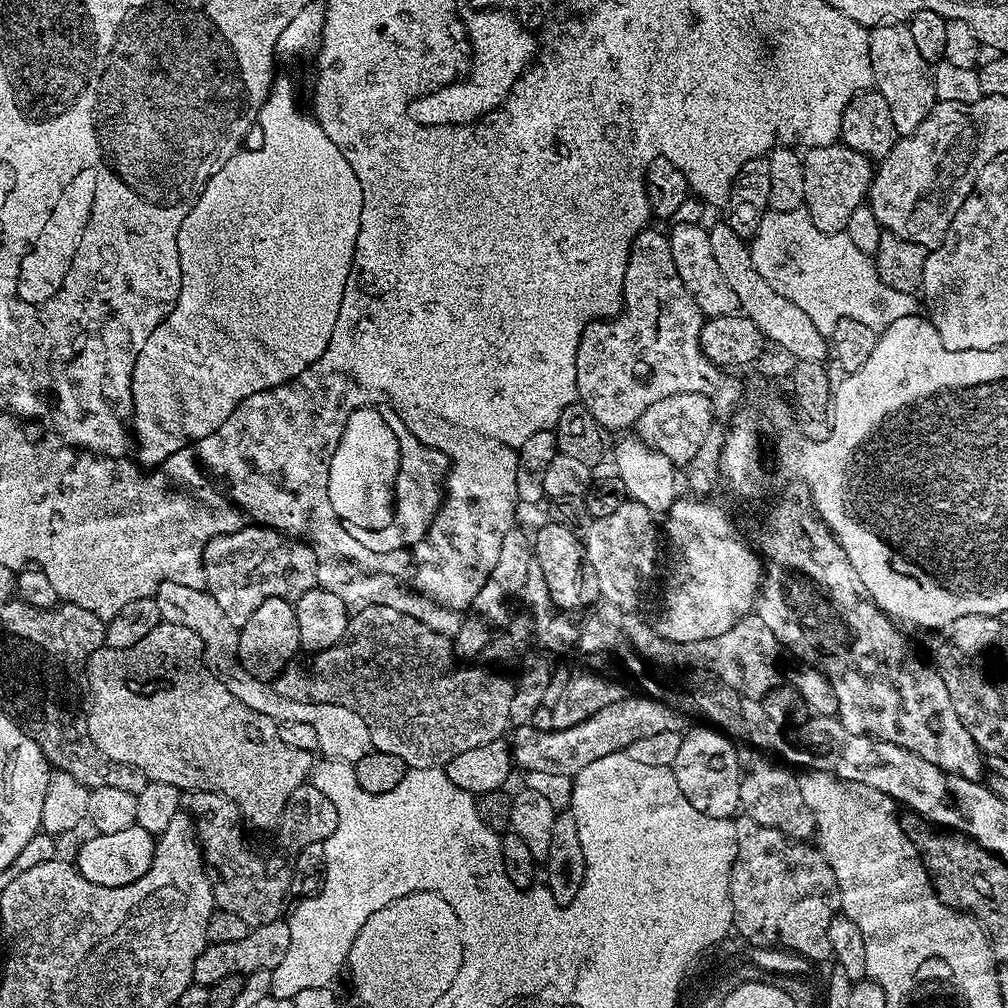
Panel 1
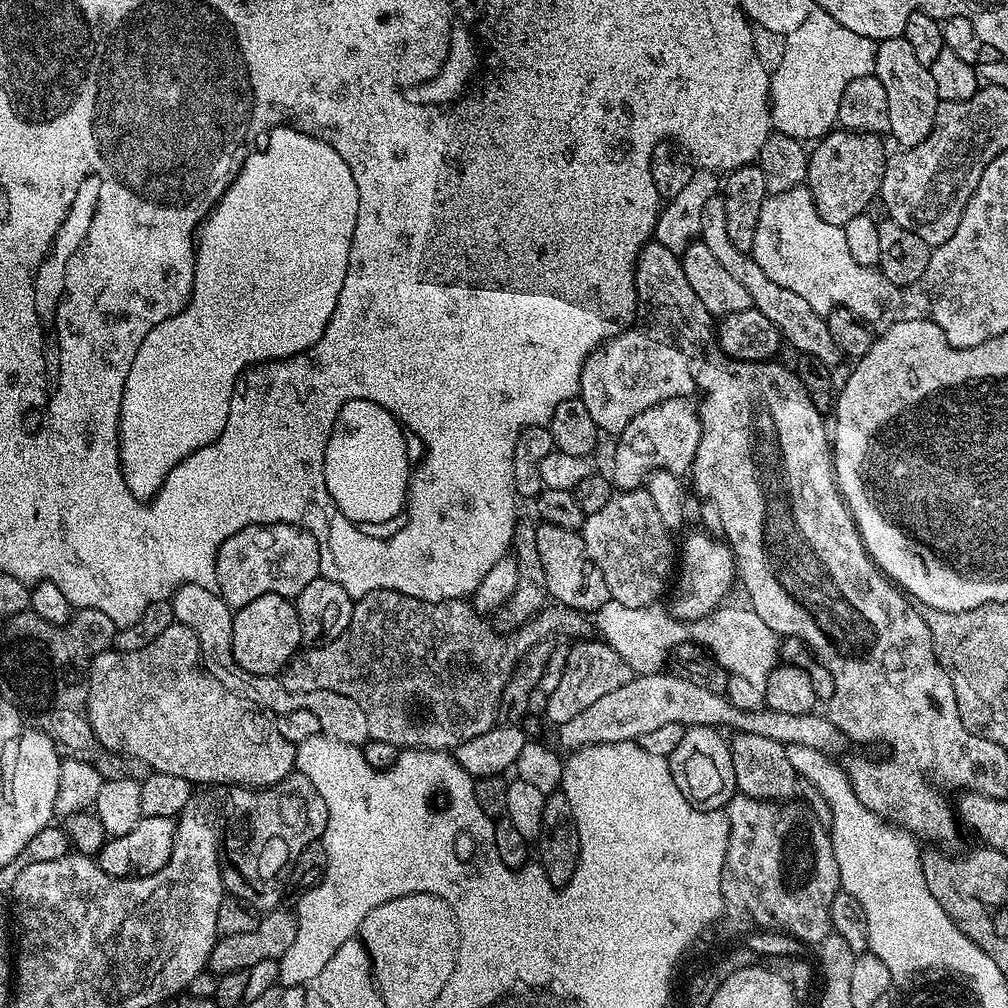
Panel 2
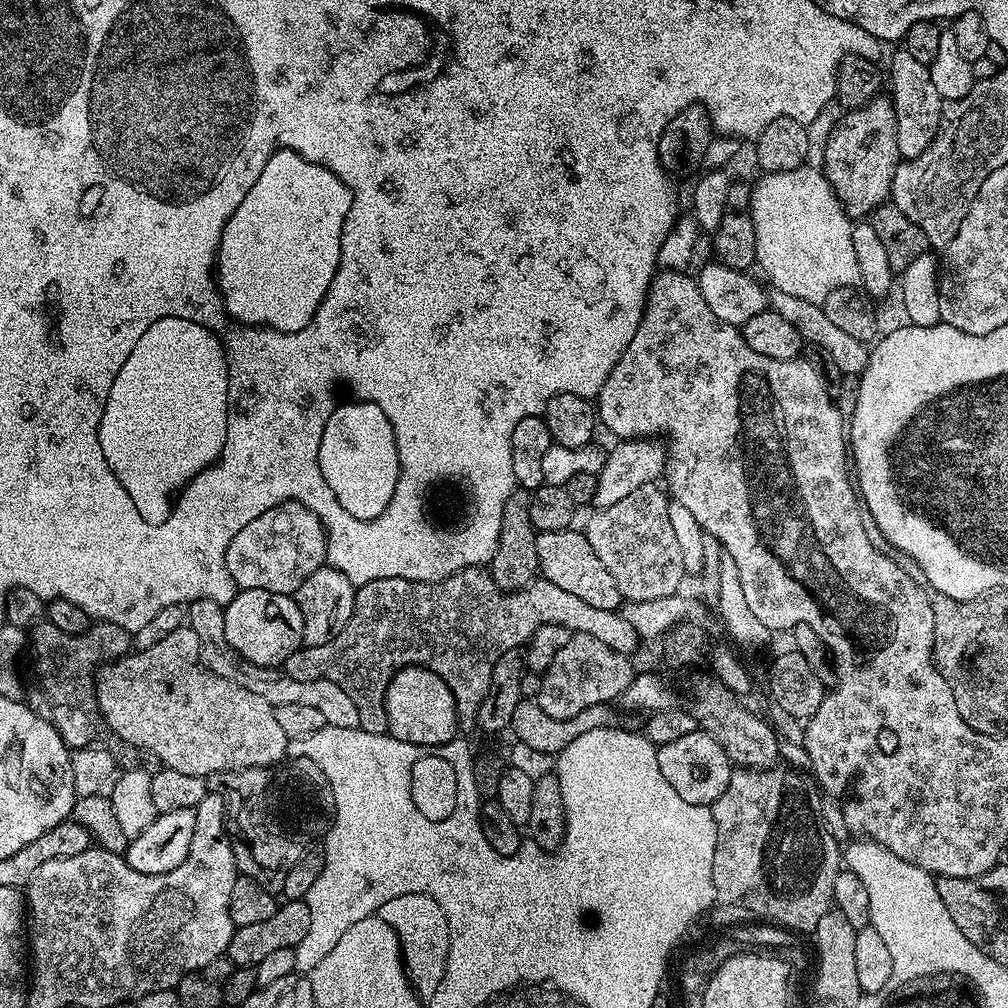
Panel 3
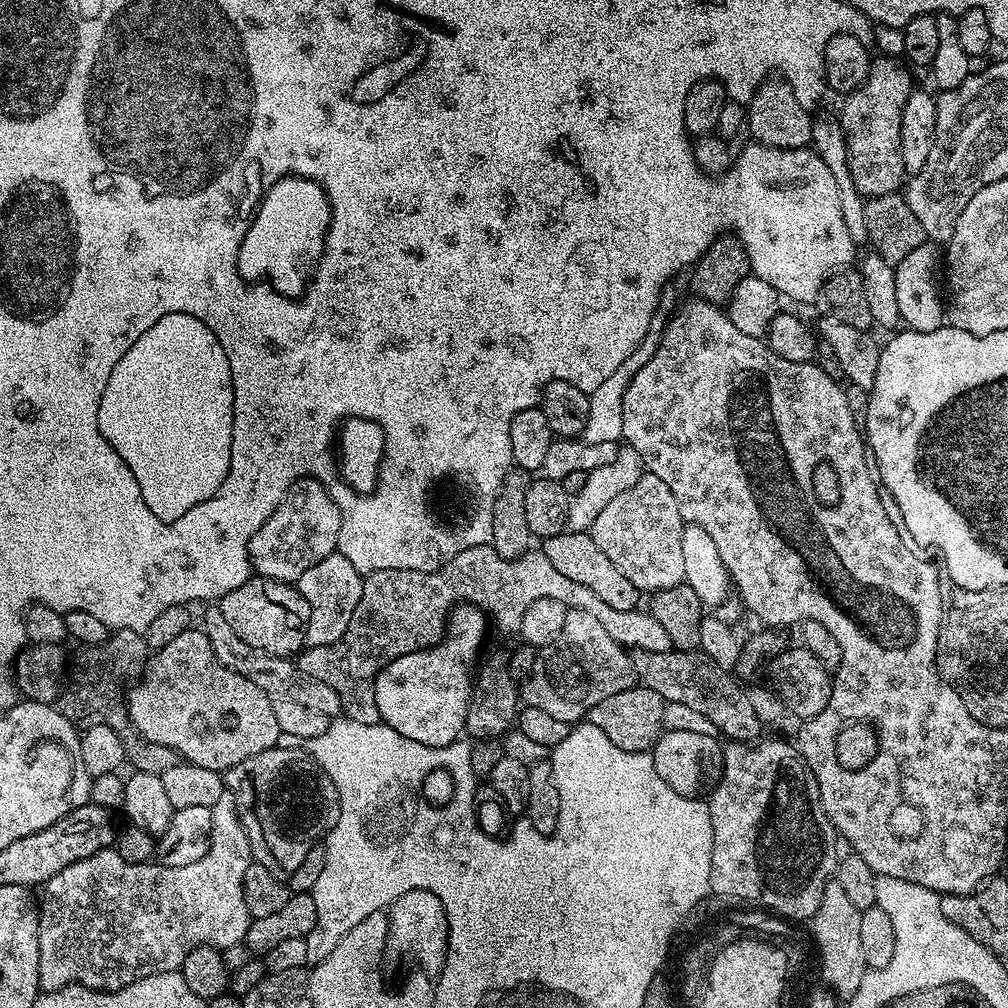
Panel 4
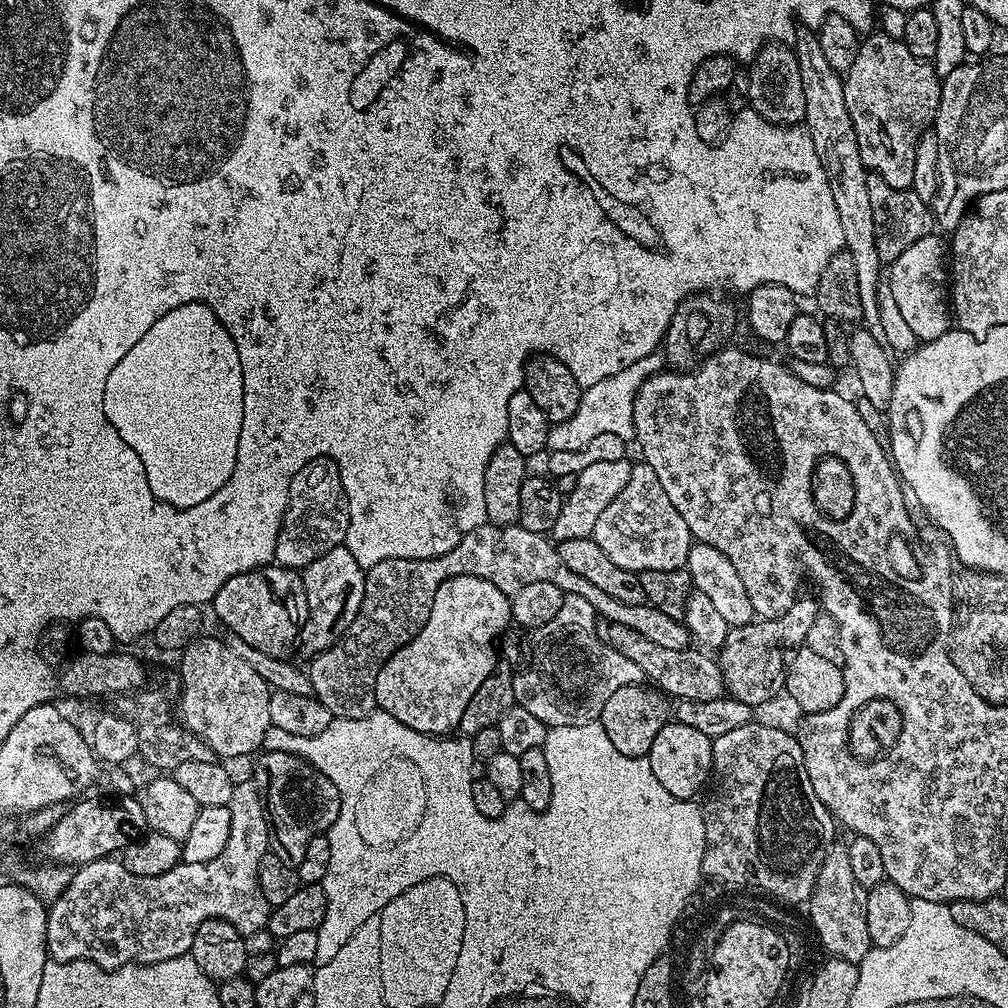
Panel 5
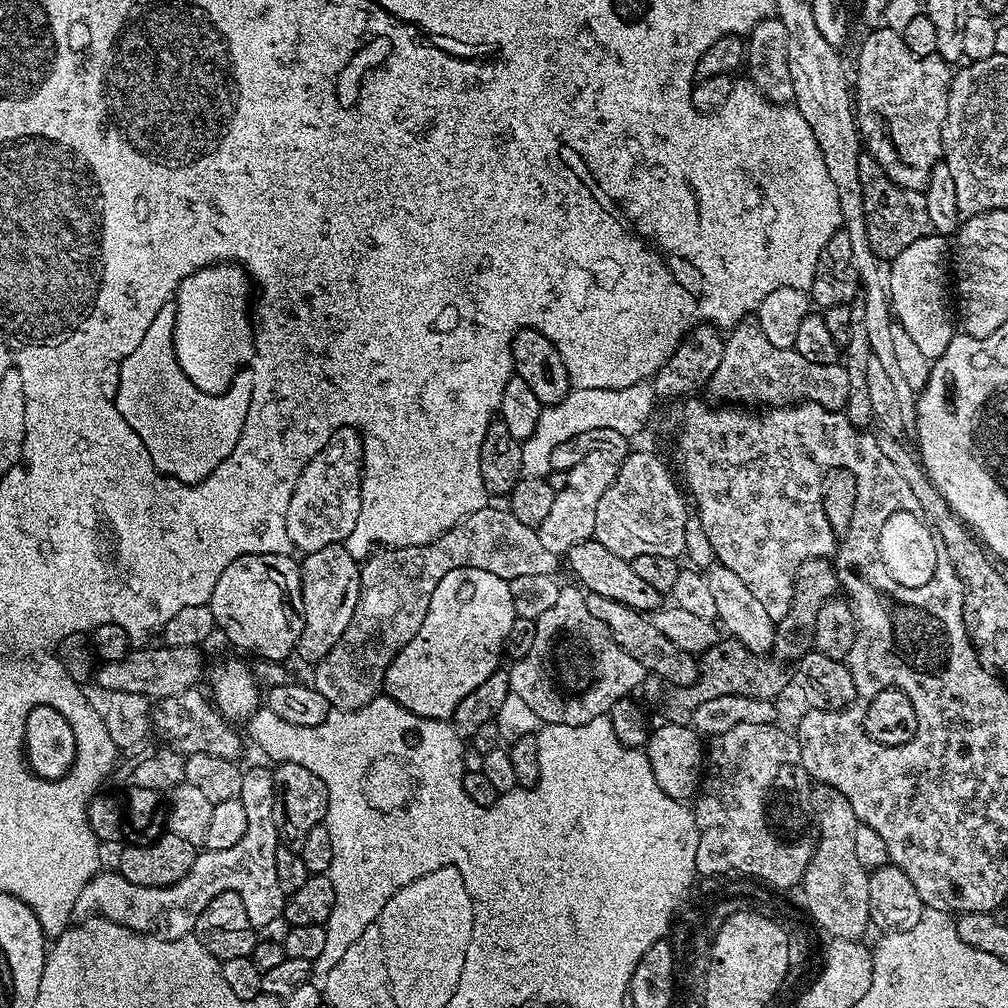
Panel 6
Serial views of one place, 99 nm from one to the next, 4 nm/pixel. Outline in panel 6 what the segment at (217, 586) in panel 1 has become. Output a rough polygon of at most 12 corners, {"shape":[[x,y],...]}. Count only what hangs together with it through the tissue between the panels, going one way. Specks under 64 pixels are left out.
{"shape":[[341,428],[304,467],[291,547],[344,544],[364,506],[364,442]]}

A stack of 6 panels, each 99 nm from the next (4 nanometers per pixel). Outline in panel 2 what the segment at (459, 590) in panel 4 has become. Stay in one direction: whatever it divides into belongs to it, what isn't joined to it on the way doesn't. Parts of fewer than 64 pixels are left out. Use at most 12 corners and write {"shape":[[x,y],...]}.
{"shape":[[394,590],[297,651],[291,692],[354,698],[371,739],[434,752],[498,724],[518,660],[585,613],[541,608],[510,638],[467,599]]}

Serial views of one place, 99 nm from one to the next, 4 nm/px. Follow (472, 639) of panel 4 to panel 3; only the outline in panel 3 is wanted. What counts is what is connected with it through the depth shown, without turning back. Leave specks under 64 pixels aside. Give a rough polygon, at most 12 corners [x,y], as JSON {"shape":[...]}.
{"shape":[[429,668],[396,672],[387,735],[438,746],[457,735],[456,699]]}

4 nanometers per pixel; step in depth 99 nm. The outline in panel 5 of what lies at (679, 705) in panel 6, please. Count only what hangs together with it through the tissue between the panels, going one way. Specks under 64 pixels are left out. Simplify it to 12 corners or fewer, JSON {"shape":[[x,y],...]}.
{"shape":[[821,605],[729,627],[718,649],[727,695],[759,706],[781,691],[786,654]]}

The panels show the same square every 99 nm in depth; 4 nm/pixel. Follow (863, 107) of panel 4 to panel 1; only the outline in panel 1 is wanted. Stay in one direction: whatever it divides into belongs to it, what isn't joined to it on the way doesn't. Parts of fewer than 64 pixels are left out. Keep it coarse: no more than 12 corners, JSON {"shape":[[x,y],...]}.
{"shape":[[842,142],[807,149],[802,207],[831,236],[869,199],[873,161]]}

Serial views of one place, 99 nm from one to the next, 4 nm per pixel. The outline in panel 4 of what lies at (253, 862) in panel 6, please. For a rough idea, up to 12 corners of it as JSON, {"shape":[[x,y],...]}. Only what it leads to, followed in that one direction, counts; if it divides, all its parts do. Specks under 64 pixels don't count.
{"shape":[[229,792],[190,866],[109,847],[38,900],[45,993],[223,950],[254,862]]}

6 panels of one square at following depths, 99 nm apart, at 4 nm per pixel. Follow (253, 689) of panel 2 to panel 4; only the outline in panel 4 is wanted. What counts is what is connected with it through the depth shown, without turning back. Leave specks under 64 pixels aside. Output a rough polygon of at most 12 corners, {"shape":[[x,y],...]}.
{"shape":[[218,606],[202,630],[222,666],[273,700],[287,698],[329,718],[334,689],[302,674],[295,659],[246,646]]}

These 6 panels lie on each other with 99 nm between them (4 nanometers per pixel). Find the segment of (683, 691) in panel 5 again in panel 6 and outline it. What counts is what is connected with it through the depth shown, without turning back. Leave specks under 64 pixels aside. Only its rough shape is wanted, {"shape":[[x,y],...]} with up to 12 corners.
{"shape":[[587,593],[586,610],[645,673],[671,684],[700,676],[645,613]]}

